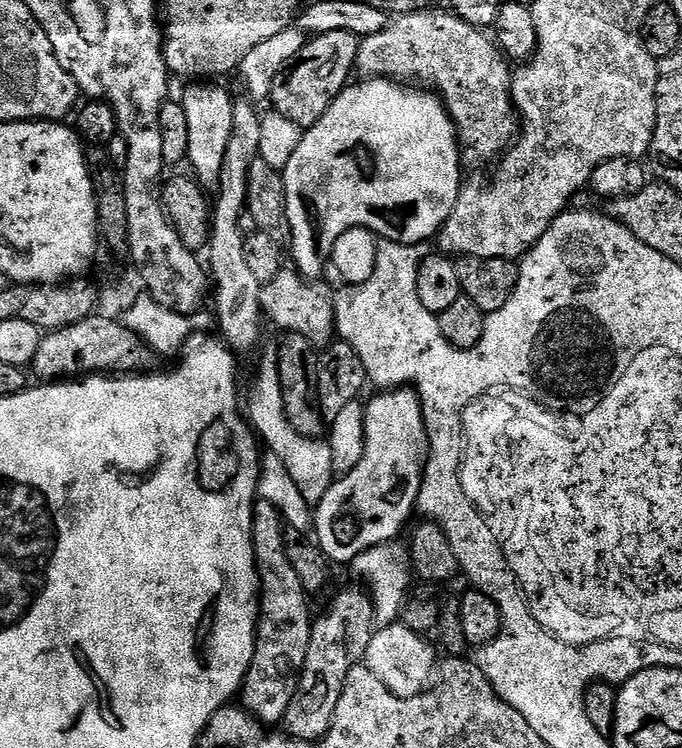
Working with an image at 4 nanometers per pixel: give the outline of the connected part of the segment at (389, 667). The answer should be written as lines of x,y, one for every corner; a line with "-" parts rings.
403,622
377,627
366,648
363,667
368,668
388,692
402,698
416,696
433,683
438,672
436,652
424,640
427,639
421,633
410,630

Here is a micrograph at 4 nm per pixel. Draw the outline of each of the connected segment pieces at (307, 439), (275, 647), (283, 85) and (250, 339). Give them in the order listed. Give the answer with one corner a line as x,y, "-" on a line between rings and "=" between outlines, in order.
271,361
264,362
260,366
260,373
256,376
256,385
253,386
252,393
248,396
248,404
246,400
246,419
257,437
266,445
267,451
269,448
274,455
281,455
280,460
284,463
293,486
300,491
301,498
309,506
319,504
334,479
331,446
323,439
298,434
298,430
290,426
281,398
280,376
=
264,498
257,499
256,505
252,507
252,541
256,568
260,571
260,619
256,621
256,653
238,696
239,699
244,699
241,700
243,708
264,726
279,725
283,721
287,707
299,688
314,621
314,613
308,609
309,593
304,591
302,578
298,578
294,566
290,566
290,558
286,558
285,531
284,516
276,509
275,502
=
345,32
311,37
296,55
296,59
281,70
278,78
274,78
270,97
274,112
289,119
301,130
315,126
322,114
330,110
334,98
338,98
338,94
349,87
353,79
351,76
354,76
360,42
361,37
=
237,99
233,106
233,130
230,133
229,145
226,147
225,161
222,162
220,170
220,181
216,192
220,193
214,196
210,247
206,252
208,255
206,264
214,277
216,320
220,323
221,332
219,335
223,343
227,344
236,354
250,351
259,342
260,320
262,321
260,307
262,285
258,282
258,278
254,278
254,273
250,271
250,266
246,262
246,250
244,249
246,233
242,230
240,219
248,207
250,166
260,154
259,143
263,122
261,113
256,113
257,105
247,99
244,100

